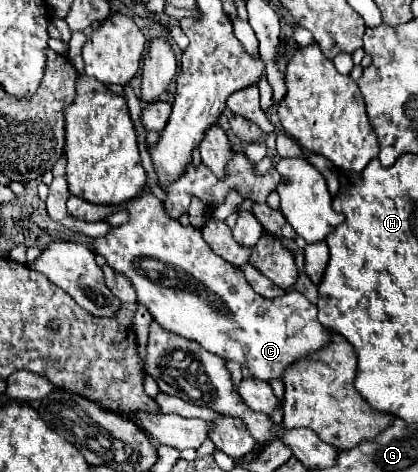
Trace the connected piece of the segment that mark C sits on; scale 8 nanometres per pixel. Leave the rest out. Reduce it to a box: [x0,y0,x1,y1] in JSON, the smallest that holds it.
[94,193,332,381]

